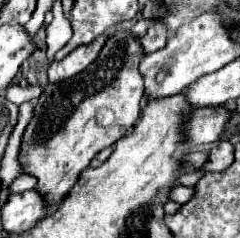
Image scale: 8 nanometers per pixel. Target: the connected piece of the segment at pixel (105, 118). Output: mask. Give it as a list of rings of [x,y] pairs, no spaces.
[[[120,31],[106,41],[96,63],[84,73],[60,83],[48,83],[34,101],[34,115],[22,135],[18,161],[22,173],[38,179],[36,191],[48,207],[66,197],[94,155],[124,137],[138,121],[144,97],[144,79],[138,71],[140,59],[140,43],[128,31]]]

